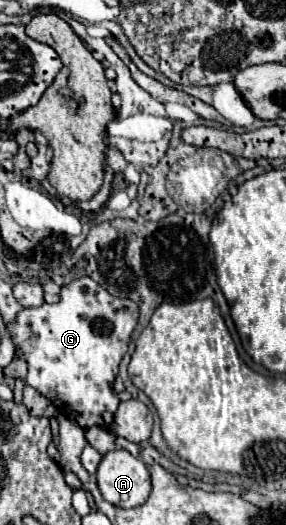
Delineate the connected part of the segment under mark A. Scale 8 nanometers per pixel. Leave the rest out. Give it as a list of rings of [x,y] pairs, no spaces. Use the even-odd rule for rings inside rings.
[[[126,449],[108,451],[102,457],[96,483],[108,503],[126,509],[142,505],[152,491],[146,465]]]

